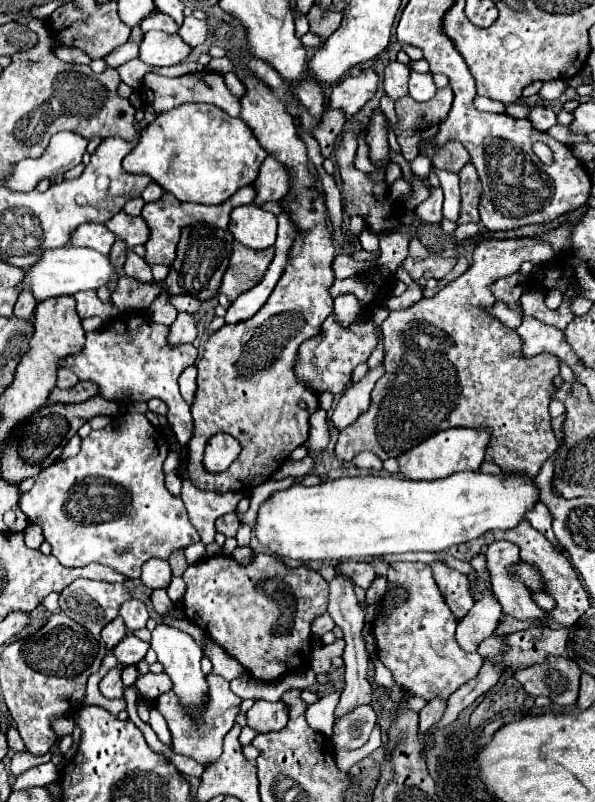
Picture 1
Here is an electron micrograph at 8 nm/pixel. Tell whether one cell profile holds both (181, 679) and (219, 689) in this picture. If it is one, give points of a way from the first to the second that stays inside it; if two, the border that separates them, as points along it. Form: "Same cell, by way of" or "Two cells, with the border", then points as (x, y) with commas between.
Two cells, with the border (172, 690), (174, 690), (178, 701), (180, 701), (180, 707), (188, 713), (193, 722), (201, 723), (209, 697), (207, 676)

